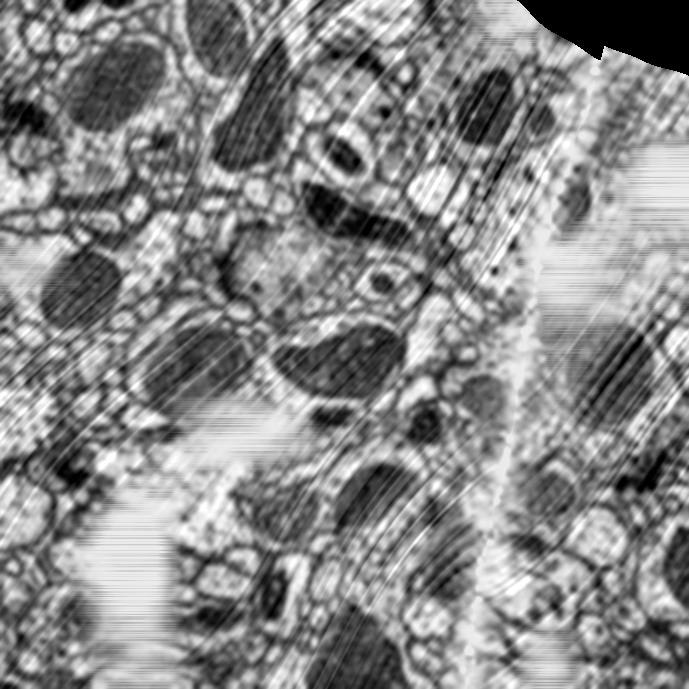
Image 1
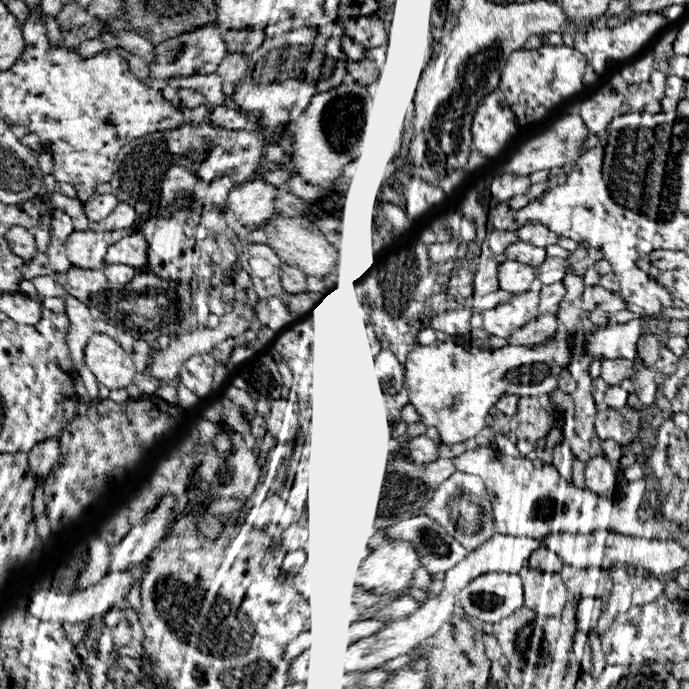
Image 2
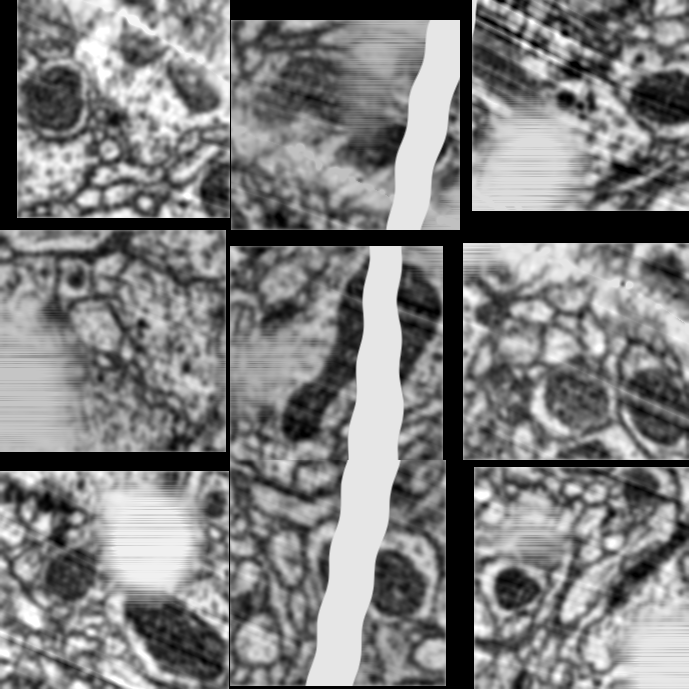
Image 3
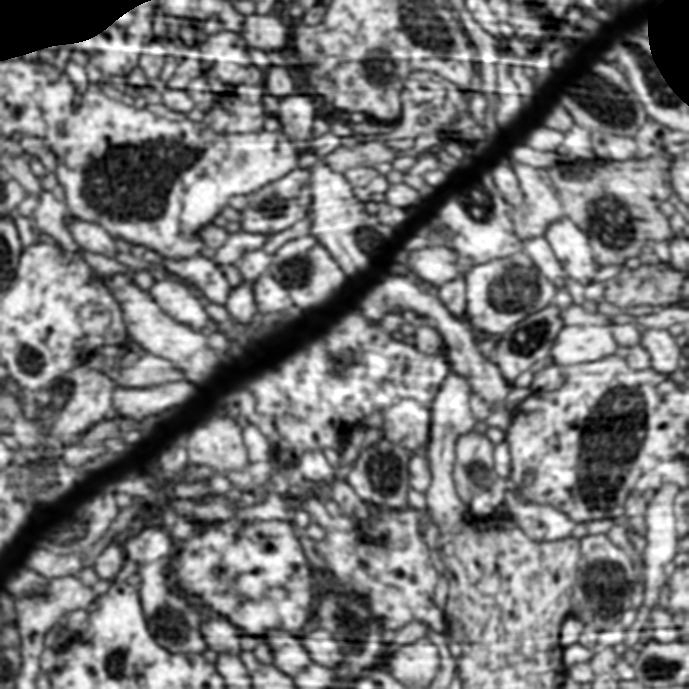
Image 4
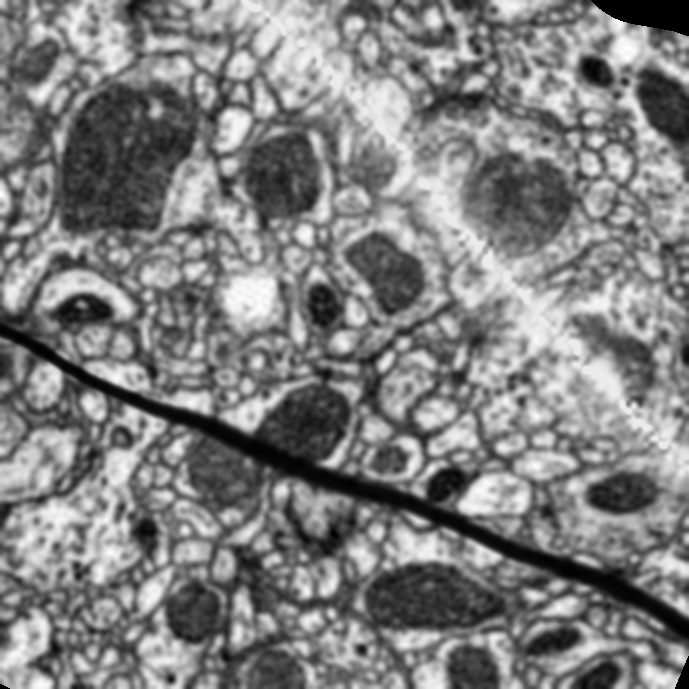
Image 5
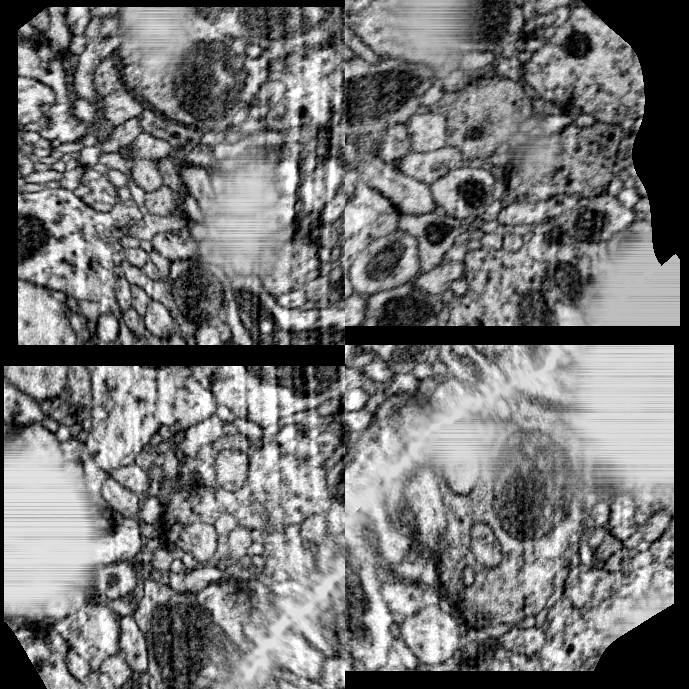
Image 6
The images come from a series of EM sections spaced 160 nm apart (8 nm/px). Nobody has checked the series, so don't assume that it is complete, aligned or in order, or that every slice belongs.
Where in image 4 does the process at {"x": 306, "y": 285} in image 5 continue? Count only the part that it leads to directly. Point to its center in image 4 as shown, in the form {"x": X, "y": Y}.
{"x": 381, "y": 478}

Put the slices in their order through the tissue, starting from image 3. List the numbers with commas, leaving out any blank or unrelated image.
3, 4, 2, 6, 5, 1

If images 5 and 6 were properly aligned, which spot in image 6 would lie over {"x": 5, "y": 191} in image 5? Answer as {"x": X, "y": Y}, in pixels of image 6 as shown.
{"x": 93, "y": 645}

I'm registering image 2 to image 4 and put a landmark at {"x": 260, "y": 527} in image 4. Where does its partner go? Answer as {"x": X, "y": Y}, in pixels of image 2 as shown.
{"x": 209, "y": 259}

